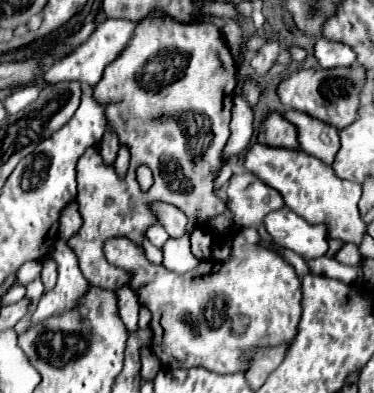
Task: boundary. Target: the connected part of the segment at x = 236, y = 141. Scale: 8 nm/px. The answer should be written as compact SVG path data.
M233 98L233 118L229 128L231 128L231 136L223 148L221 166L225 166L229 158L239 156L249 146L249 140L253 136L253 112L243 98Z

